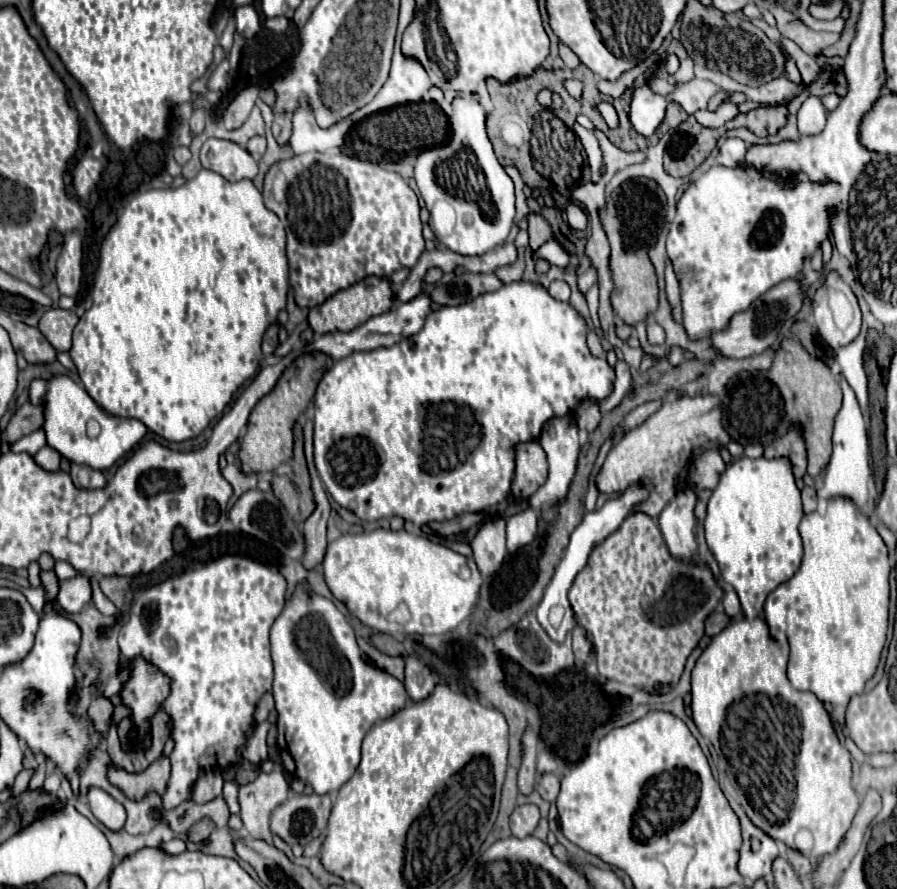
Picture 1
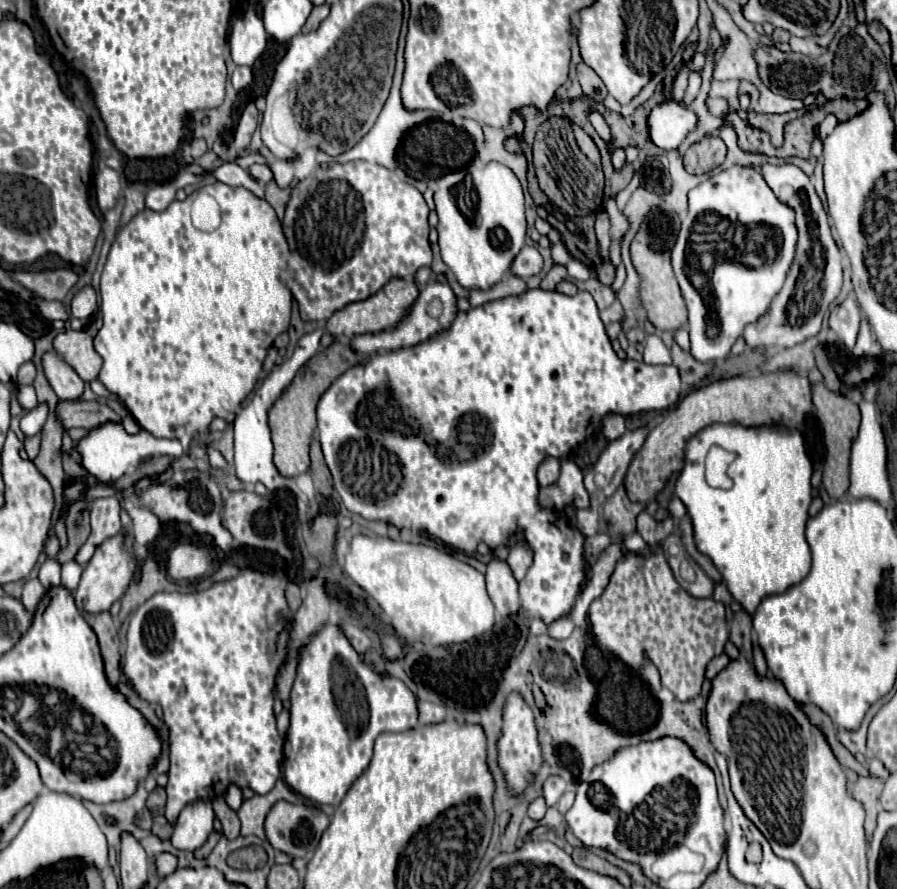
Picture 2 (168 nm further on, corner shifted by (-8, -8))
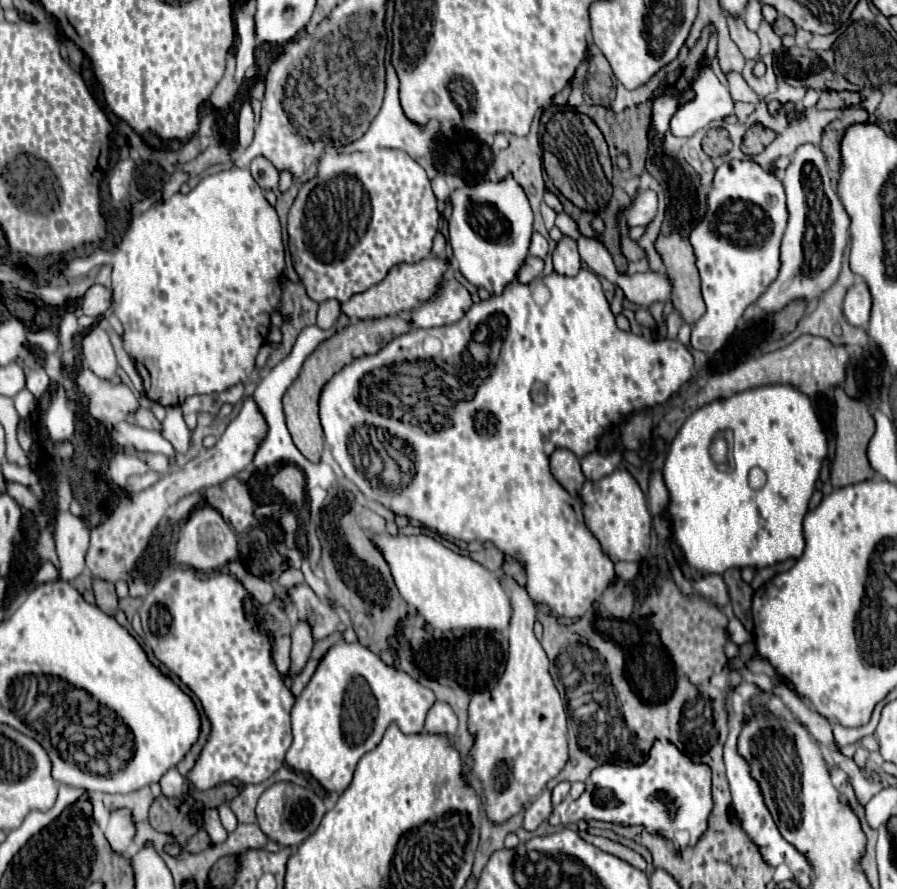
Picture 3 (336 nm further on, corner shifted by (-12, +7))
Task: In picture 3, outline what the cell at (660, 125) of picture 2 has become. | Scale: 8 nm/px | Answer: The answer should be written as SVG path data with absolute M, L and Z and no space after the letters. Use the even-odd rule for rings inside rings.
M708 66L700 69L691 88L695 92L694 98L678 106L678 110L670 118L670 134L674 136L694 136L710 122L722 120L732 114L732 96Z

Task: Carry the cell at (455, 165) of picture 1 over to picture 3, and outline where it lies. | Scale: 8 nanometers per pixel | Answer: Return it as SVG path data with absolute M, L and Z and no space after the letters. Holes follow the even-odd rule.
M512 176L494 180L494 182L482 180L474 184L464 184L464 188L456 188L450 194L450 204L452 204L452 216L448 220L448 240L452 246L452 254L456 258L458 270L474 286L482 286L494 294L500 294L504 286L516 278L516 272L524 264L524 258L530 246L532 208L528 204L524 190L520 188L520 184L516 184L516 180L512 180Z

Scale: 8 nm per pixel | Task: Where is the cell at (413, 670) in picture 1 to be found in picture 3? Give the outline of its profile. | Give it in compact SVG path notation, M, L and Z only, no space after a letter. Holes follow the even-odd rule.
M436 700L434 706L428 710L424 730L432 732L432 734L454 736L456 734L456 714L454 714L452 706L446 704L446 702Z

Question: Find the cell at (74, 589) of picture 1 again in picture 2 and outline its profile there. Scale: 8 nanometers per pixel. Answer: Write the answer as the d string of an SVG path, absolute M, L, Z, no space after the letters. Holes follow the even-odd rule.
M120 531L120 533L116 533L114 537L104 539L104 541L96 547L92 559L86 563L86 569L84 569L84 573L82 573L80 585L78 585L76 595L74 595L76 605L78 605L80 609L88 611L88 613L108 611L110 605L126 593L126 589L128 589L128 585L130 585L130 581L132 581L134 569L136 569L134 553L132 553L130 549L126 549L126 537L124 537L124 533Z

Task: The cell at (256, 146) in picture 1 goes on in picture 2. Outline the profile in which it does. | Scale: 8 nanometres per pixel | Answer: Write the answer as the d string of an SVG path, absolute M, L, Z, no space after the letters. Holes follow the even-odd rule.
M254 163L252 167L248 167L248 173L252 175L252 179L256 179L256 181L260 181L260 183L264 183L264 185L272 181L272 171L270 171L266 165Z

